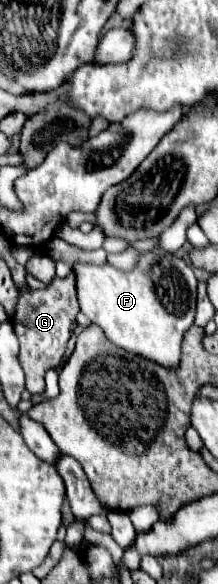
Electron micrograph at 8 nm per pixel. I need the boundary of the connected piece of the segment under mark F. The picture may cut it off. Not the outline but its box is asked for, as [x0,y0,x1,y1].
[73,250,197,368]

